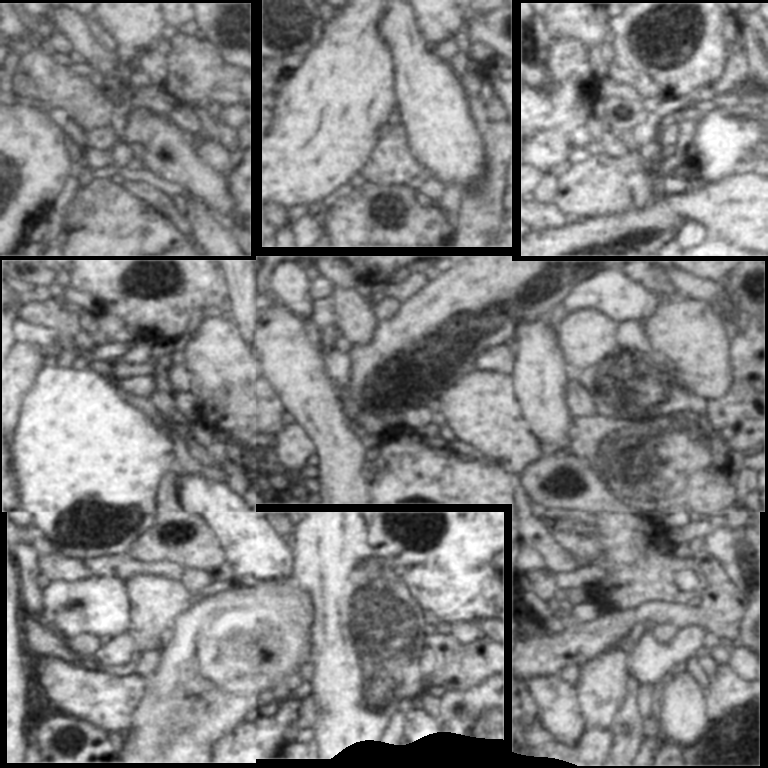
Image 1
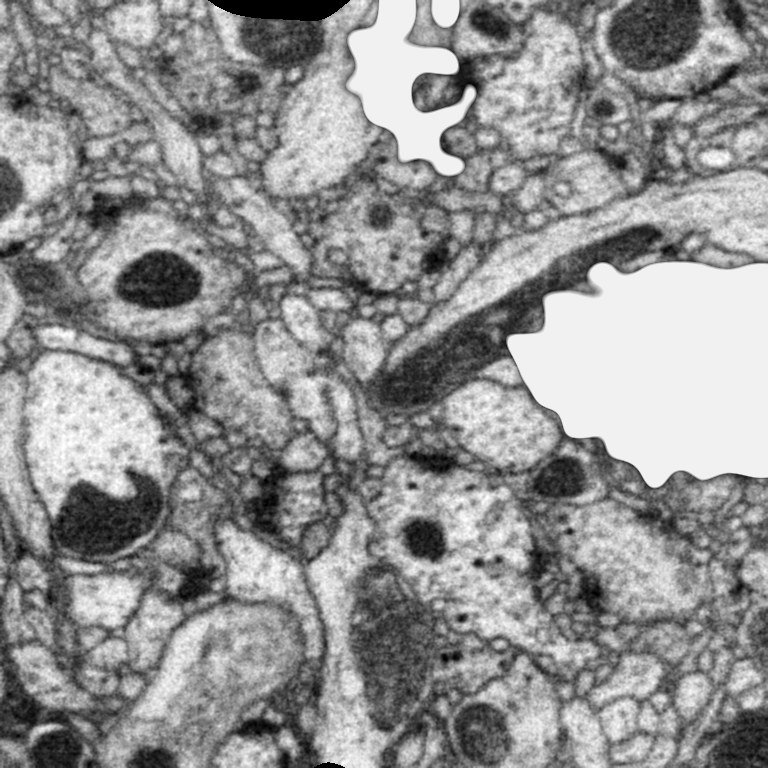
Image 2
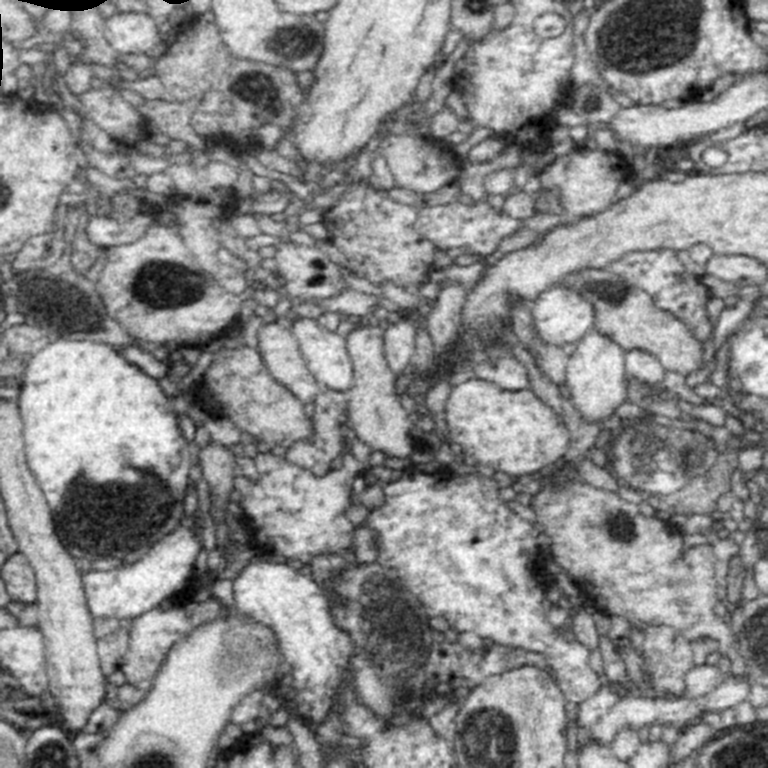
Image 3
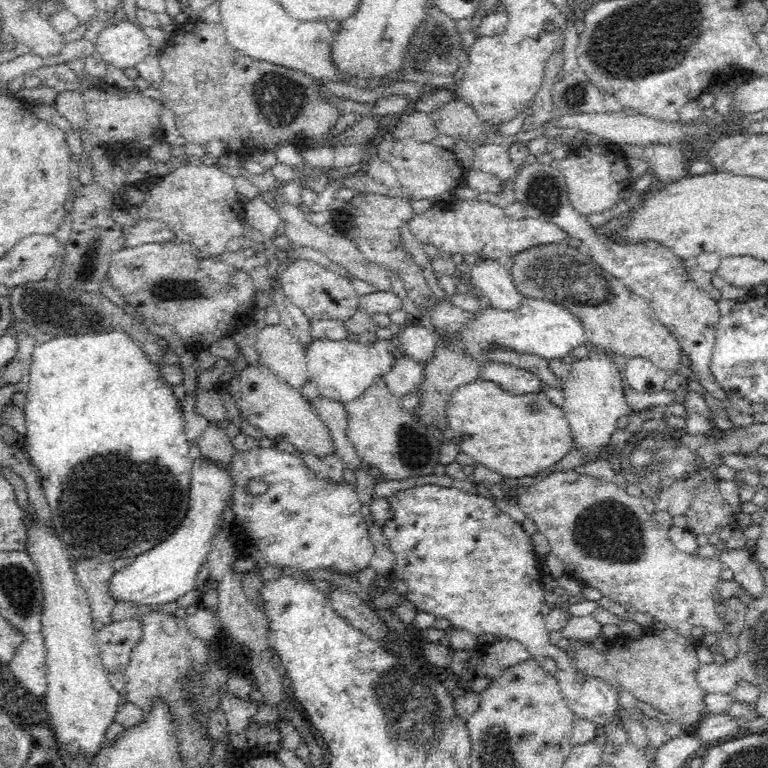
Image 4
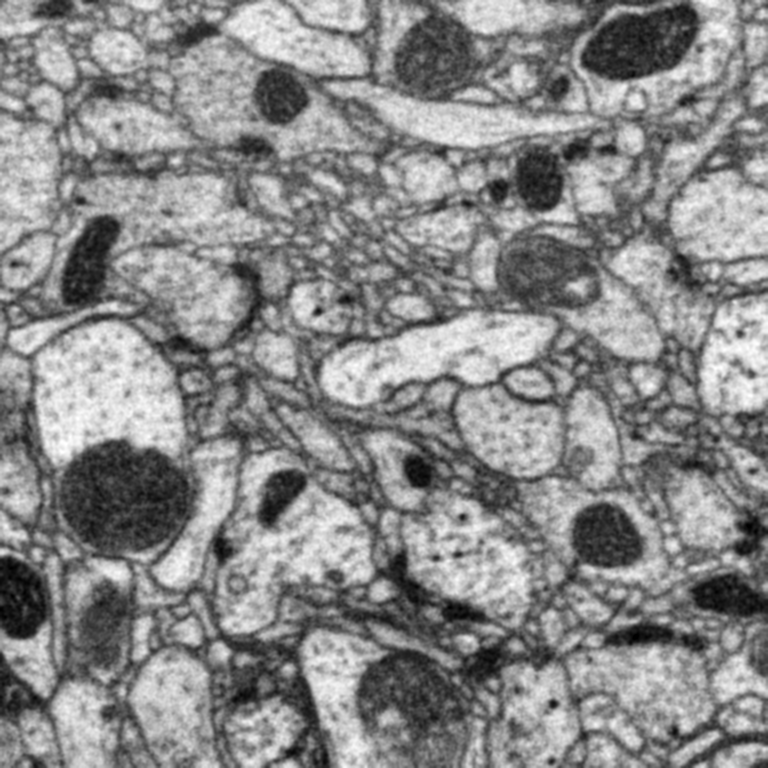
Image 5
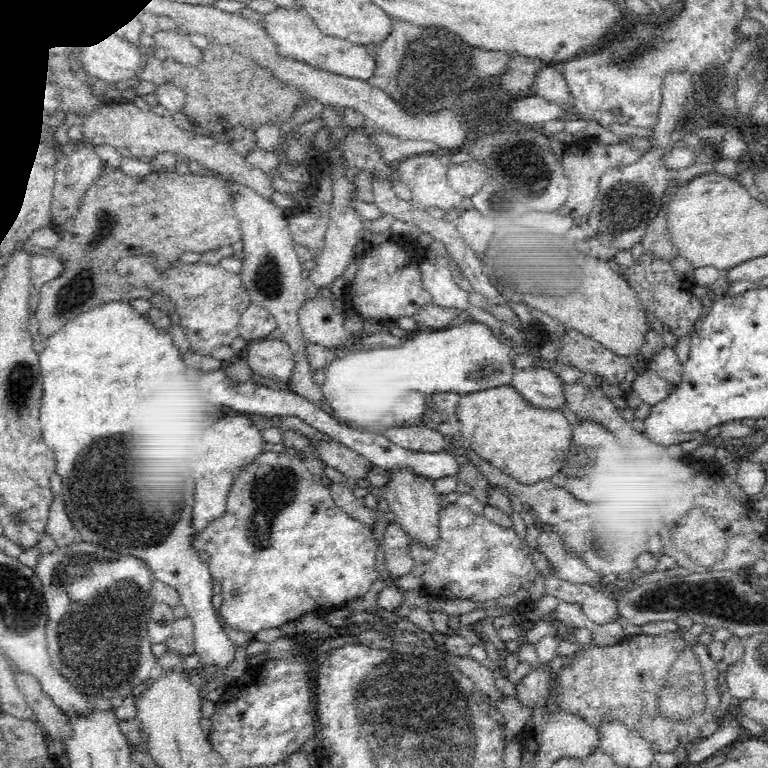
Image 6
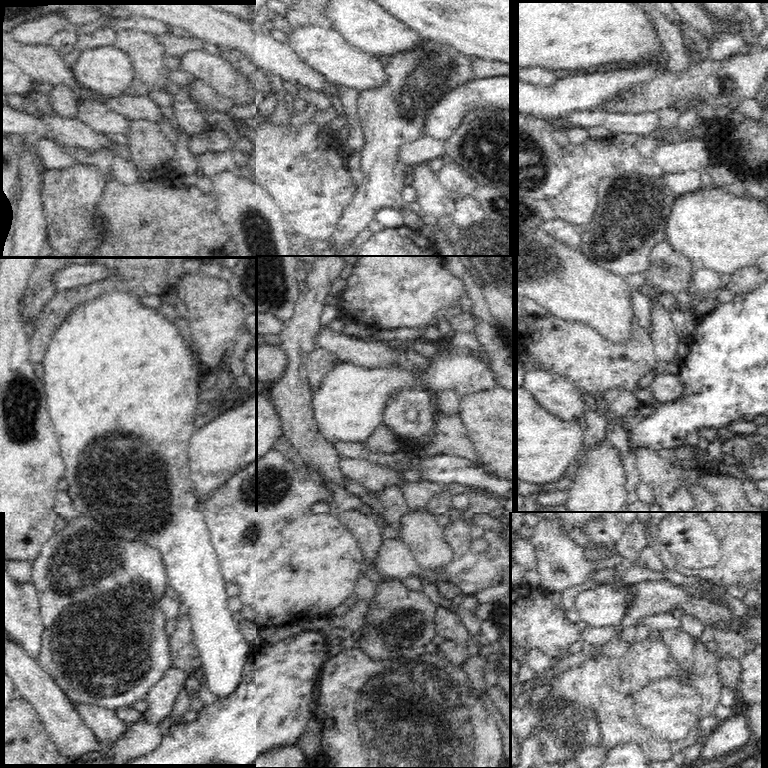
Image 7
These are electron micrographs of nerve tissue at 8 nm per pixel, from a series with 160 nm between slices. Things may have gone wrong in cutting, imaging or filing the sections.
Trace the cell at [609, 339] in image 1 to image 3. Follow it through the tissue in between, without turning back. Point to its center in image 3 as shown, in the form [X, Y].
[596, 373]

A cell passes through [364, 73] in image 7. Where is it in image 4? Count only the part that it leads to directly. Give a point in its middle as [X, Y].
[257, 27]

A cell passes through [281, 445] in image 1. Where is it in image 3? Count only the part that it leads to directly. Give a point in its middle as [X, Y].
[316, 455]

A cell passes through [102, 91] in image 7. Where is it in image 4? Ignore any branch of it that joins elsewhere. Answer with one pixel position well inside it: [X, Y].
[123, 45]

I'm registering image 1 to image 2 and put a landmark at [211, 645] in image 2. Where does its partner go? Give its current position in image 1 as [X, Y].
[218, 640]

